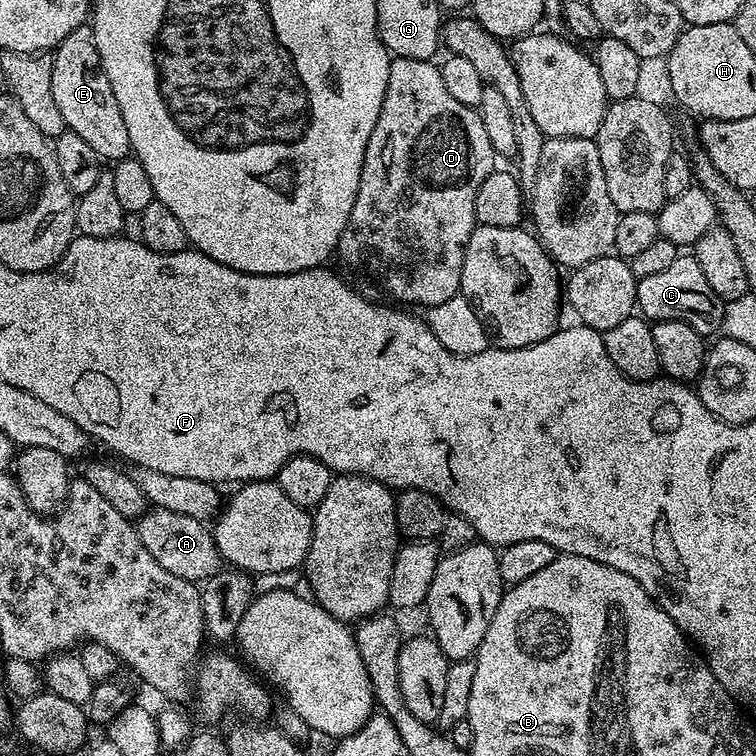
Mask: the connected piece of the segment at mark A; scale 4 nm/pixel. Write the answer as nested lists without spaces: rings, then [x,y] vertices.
[[[152,508],[139,517],[136,532],[142,538],[142,546],[154,554],[158,566],[166,566],[166,570],[170,570],[170,574],[178,574],[178,578],[203,582],[221,571],[222,561],[216,549],[216,539],[212,536],[212,528],[203,520]]]

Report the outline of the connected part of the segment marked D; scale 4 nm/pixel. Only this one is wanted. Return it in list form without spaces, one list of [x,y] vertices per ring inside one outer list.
[[[397,56],[388,62],[388,85],[382,102],[382,110],[378,114],[378,122],[374,122],[374,130],[370,134],[370,142],[366,142],[366,154],[362,162],[362,174],[358,182],[358,194],[354,198],[354,210],[350,210],[350,218],[346,222],[346,230],[342,230],[342,238],[338,249],[341,256],[352,268],[373,276],[390,295],[393,301],[404,306],[421,304],[424,310],[438,306],[447,299],[454,298],[460,292],[462,278],[462,262],[466,258],[466,246],[470,242],[470,234],[478,227],[474,202],[478,198],[478,186],[486,182],[486,178],[494,171],[494,153],[490,146],[490,138],[486,138],[486,126],[482,126],[482,118],[476,108],[457,102],[446,90],[442,82],[439,67],[432,60],[418,58],[402,58]]]

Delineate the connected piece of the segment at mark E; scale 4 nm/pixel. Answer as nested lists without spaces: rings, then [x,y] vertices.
[[[87,23],[70,30],[66,38],[54,50],[53,95],[62,113],[65,127],[85,139],[102,160],[115,162],[131,155],[132,143],[126,131],[118,98],[100,65],[98,50],[92,41],[92,30]]]

